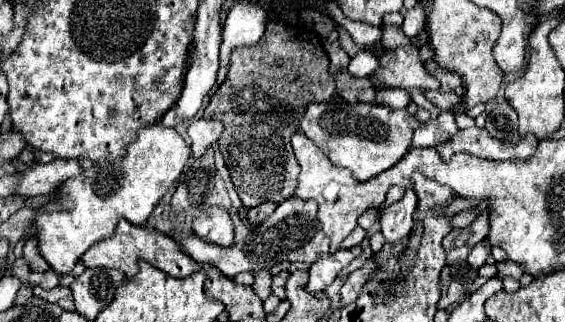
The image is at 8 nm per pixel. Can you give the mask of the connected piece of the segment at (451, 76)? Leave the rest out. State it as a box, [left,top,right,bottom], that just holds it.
[425,59,461,91]

